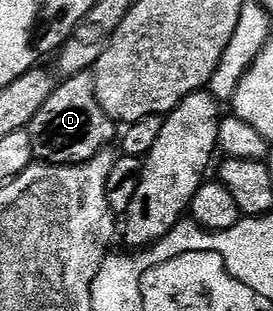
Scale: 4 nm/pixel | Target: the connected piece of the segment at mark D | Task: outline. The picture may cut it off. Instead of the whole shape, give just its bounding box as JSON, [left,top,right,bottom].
[27,71,118,165]

